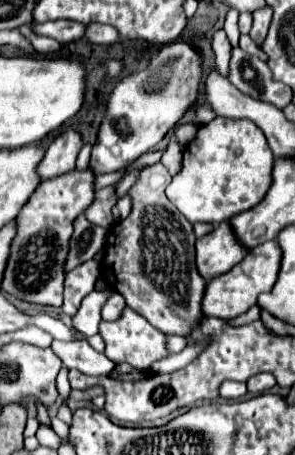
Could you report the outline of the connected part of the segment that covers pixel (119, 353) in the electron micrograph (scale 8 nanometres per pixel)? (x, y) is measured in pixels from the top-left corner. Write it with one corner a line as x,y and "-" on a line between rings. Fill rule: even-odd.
129,307
123,311
121,319
117,319
113,323
101,321
99,333
101,333
103,341
105,341
105,355
115,363
129,363
129,365
139,367
139,369
149,369
155,361
169,355
167,335
163,335
157,327
151,327
147,323
147,319
143,319
139,313
135,313

